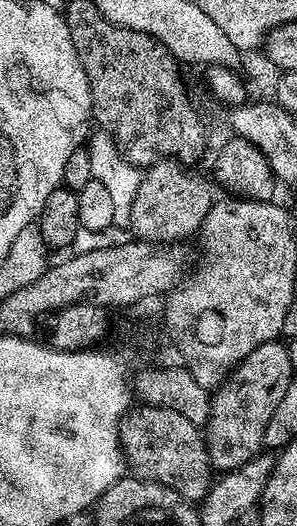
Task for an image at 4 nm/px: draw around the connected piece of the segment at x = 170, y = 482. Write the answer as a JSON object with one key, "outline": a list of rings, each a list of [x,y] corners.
{"outline":[[[154,404],[139,409],[139,412],[127,412],[118,425],[127,469],[135,477],[179,492],[186,500],[201,502],[212,483],[212,465],[203,429],[188,422],[188,418],[183,418],[181,414],[176,414],[176,410],[158,408]]]}

